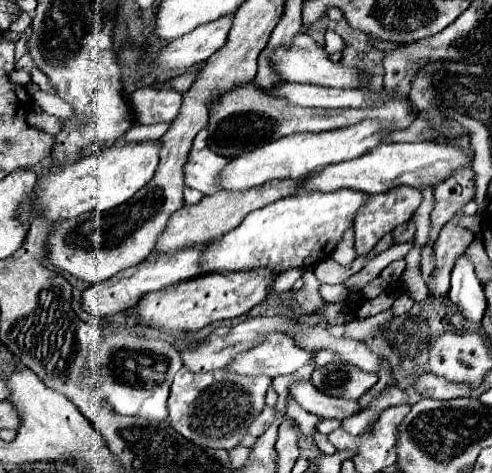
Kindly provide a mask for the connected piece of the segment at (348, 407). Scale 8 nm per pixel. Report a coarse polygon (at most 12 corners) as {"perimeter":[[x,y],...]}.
{"perimeter":[[309,380],[291,388],[311,414],[345,420],[359,412],[357,400],[321,394]]}

